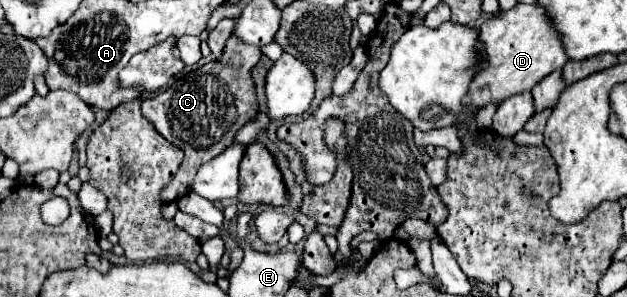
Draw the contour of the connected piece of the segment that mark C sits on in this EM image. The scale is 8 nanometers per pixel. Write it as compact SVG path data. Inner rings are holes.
M233 31L231 39L227 41L225 53L219 61L205 63L203 67L177 79L163 93L157 93L155 97L145 99L141 103L141 113L157 129L157 133L161 133L167 141L171 141L173 145L185 151L185 159L177 175L161 191L163 203L171 203L187 195L191 191L191 183L193 183L193 175L197 173L197 167L201 167L203 163L225 151L233 143L235 133L247 121L257 117L259 105L255 99L251 69L259 59L261 59L261 49L247 43L239 43Z

